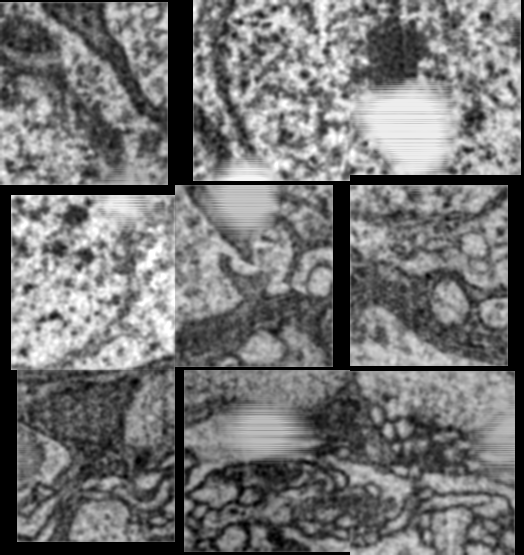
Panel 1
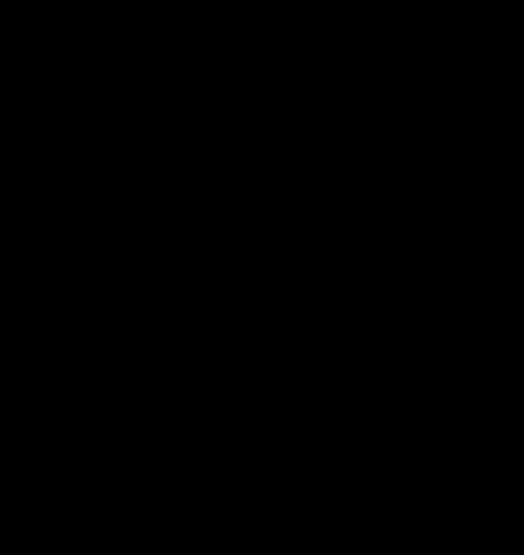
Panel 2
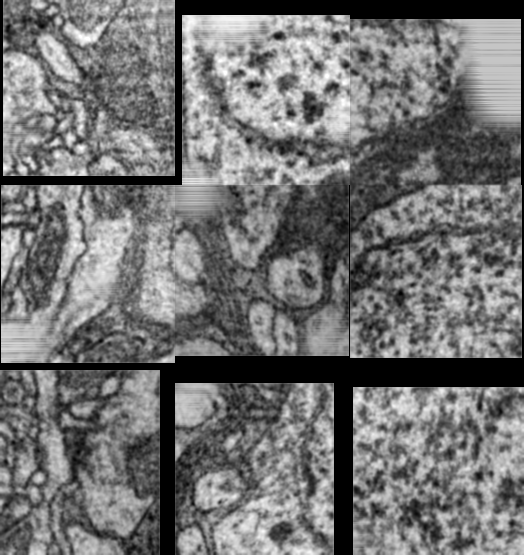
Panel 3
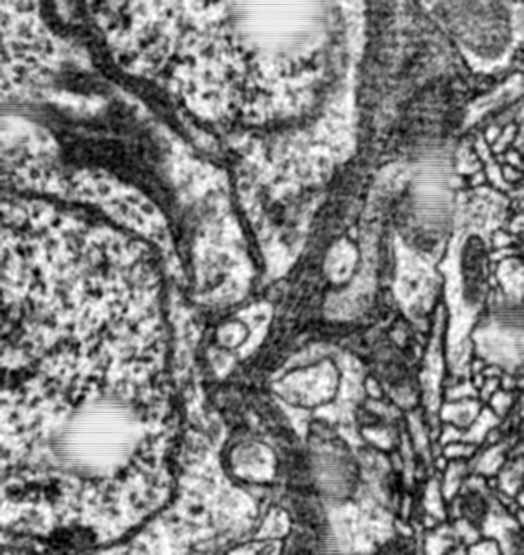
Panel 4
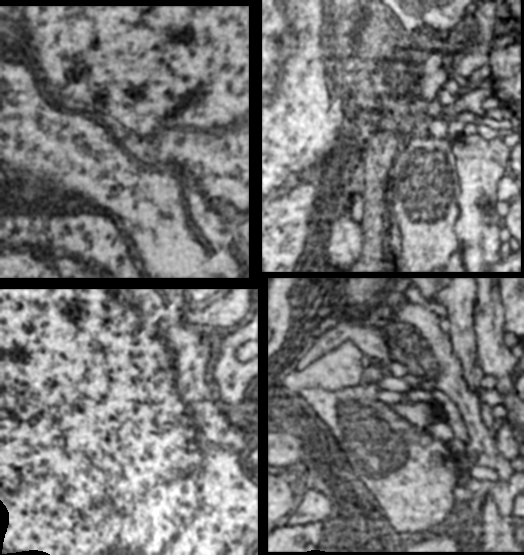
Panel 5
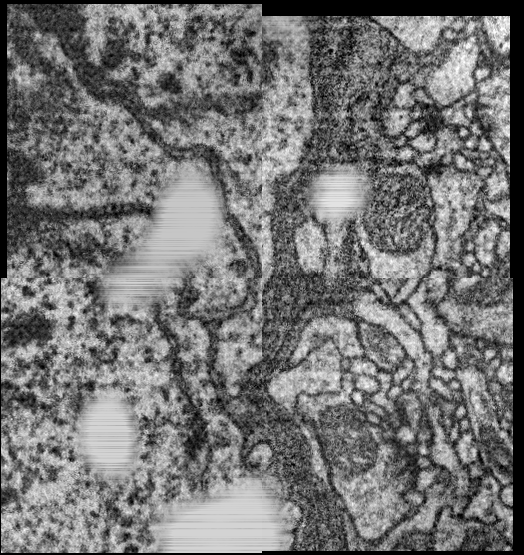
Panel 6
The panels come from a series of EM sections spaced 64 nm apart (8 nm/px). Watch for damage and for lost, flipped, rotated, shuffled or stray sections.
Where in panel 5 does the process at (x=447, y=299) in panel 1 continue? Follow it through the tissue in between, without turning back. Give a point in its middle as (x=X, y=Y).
(x=279, y=450)

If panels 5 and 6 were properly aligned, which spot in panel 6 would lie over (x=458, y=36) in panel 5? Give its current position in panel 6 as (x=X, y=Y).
(x=441, y=64)

